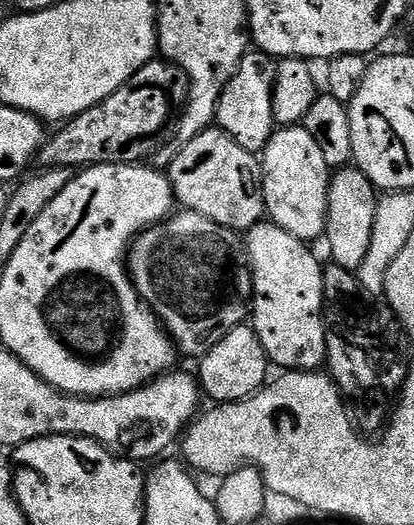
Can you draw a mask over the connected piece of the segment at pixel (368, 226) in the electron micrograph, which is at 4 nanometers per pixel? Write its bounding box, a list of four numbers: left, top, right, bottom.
[325,165,379,273]

